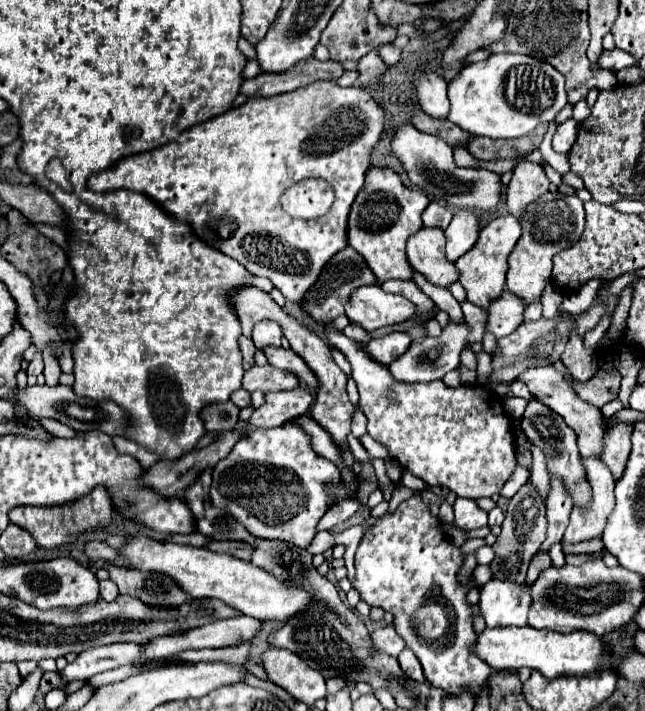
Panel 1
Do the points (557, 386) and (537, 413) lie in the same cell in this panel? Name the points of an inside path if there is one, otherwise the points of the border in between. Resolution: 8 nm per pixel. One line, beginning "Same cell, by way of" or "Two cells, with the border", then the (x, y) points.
Two cells, with the border (534, 400), (542, 402), (553, 410), (555, 414), (559, 414), (565, 421), (565, 424), (575, 431), (579, 452), (582, 457)

